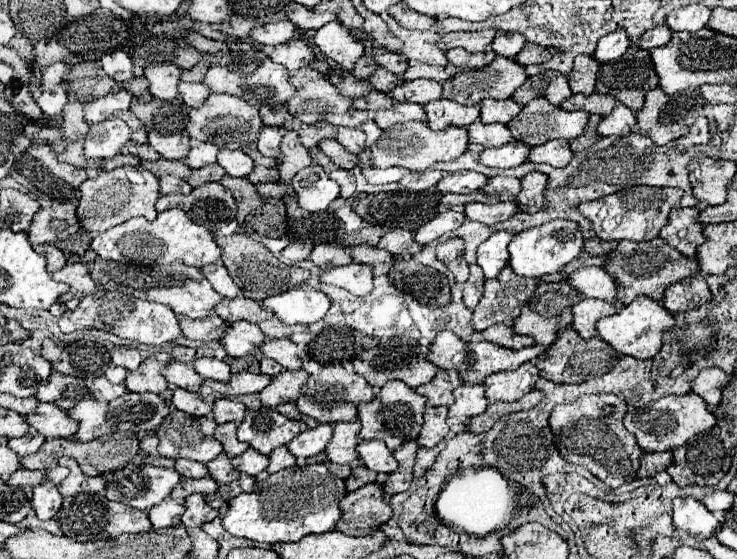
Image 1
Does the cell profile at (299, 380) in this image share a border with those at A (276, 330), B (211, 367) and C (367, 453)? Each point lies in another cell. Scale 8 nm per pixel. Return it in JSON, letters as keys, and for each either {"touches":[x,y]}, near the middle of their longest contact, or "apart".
{"A":"apart","B":"apart","C":"apart"}

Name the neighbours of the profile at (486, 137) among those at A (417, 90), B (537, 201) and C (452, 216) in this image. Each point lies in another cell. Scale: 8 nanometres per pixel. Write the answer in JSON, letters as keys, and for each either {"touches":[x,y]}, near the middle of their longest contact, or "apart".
{"A":"apart","B":"apart","C":"apart"}

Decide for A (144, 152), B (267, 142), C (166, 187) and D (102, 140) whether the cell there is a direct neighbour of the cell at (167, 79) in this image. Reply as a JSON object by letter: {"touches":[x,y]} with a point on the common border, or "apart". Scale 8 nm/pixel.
{"A":"apart","B":"apart","C":"apart","D":"apart"}

